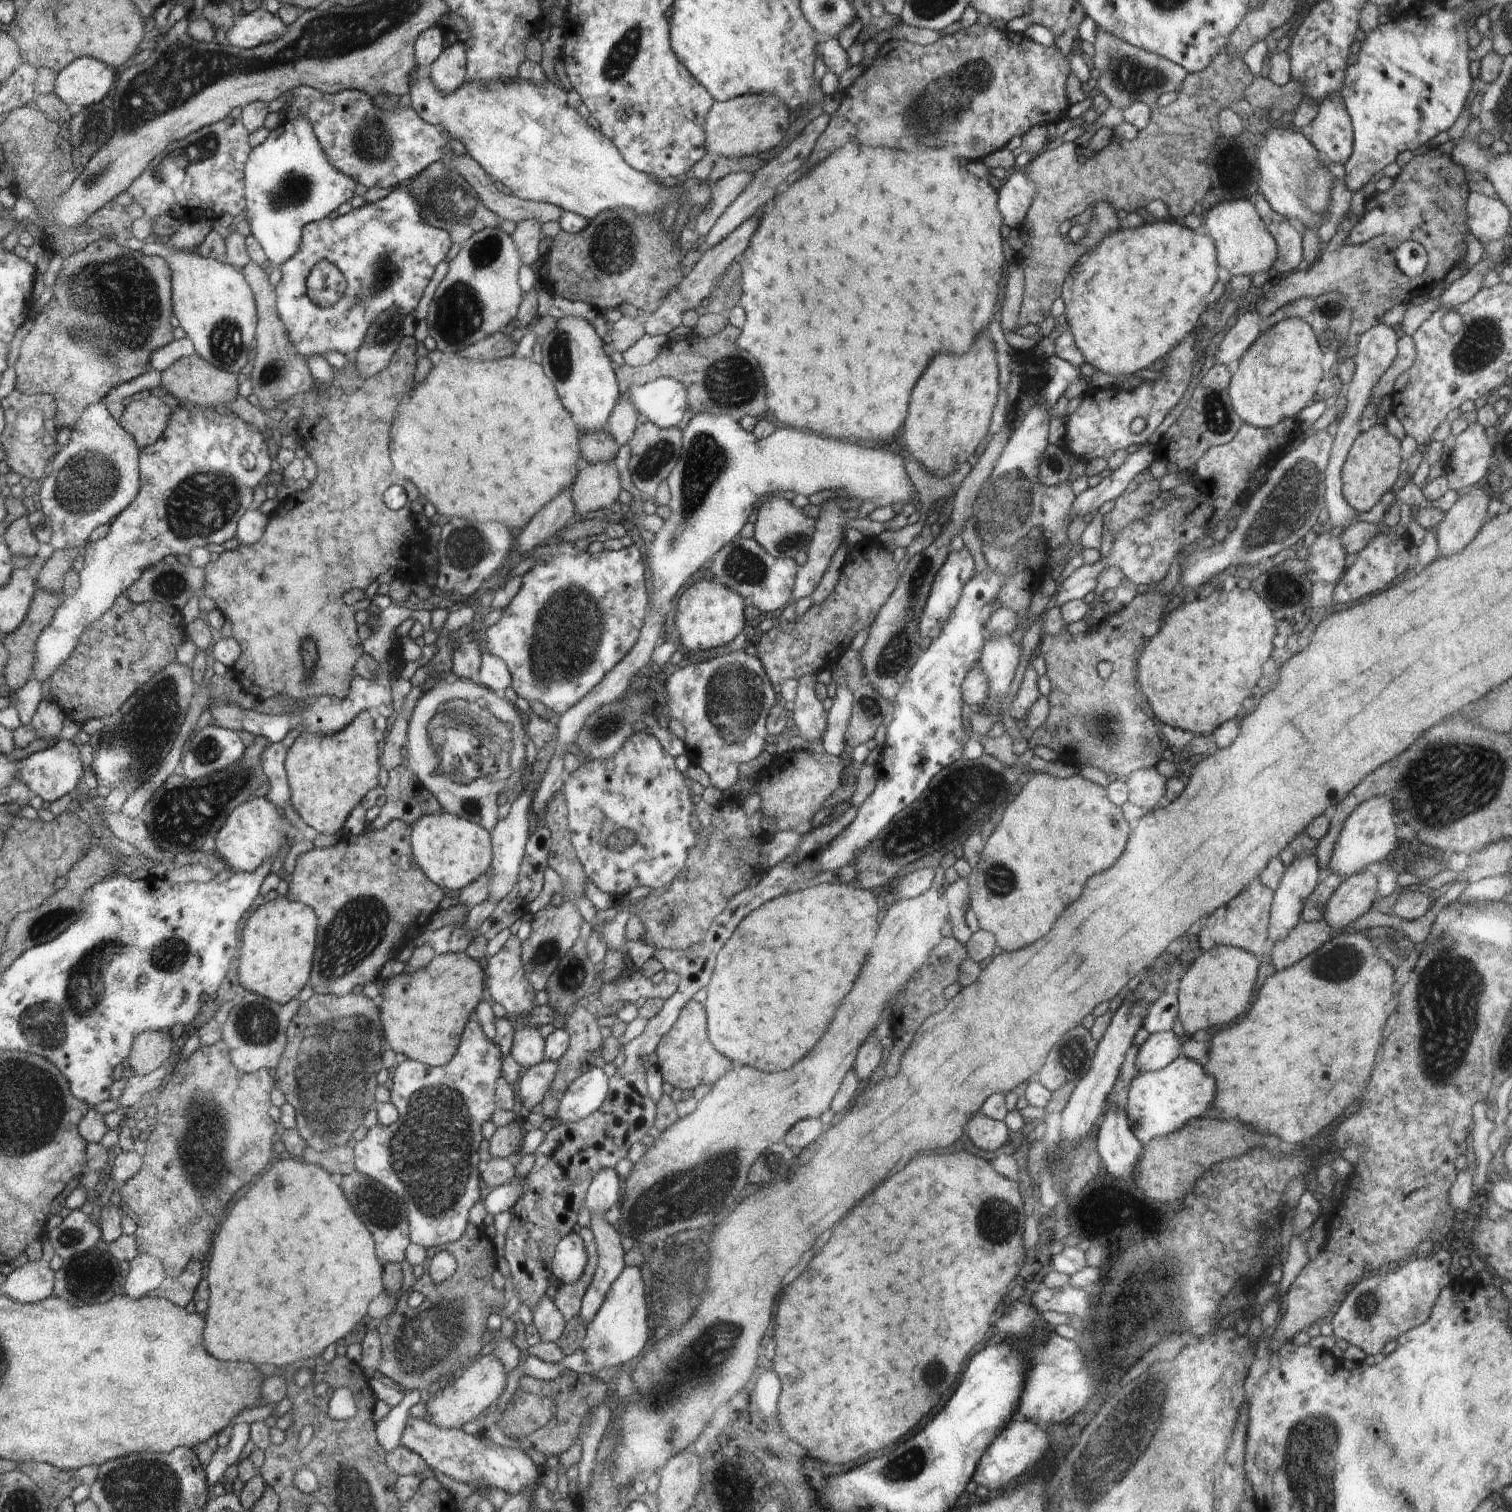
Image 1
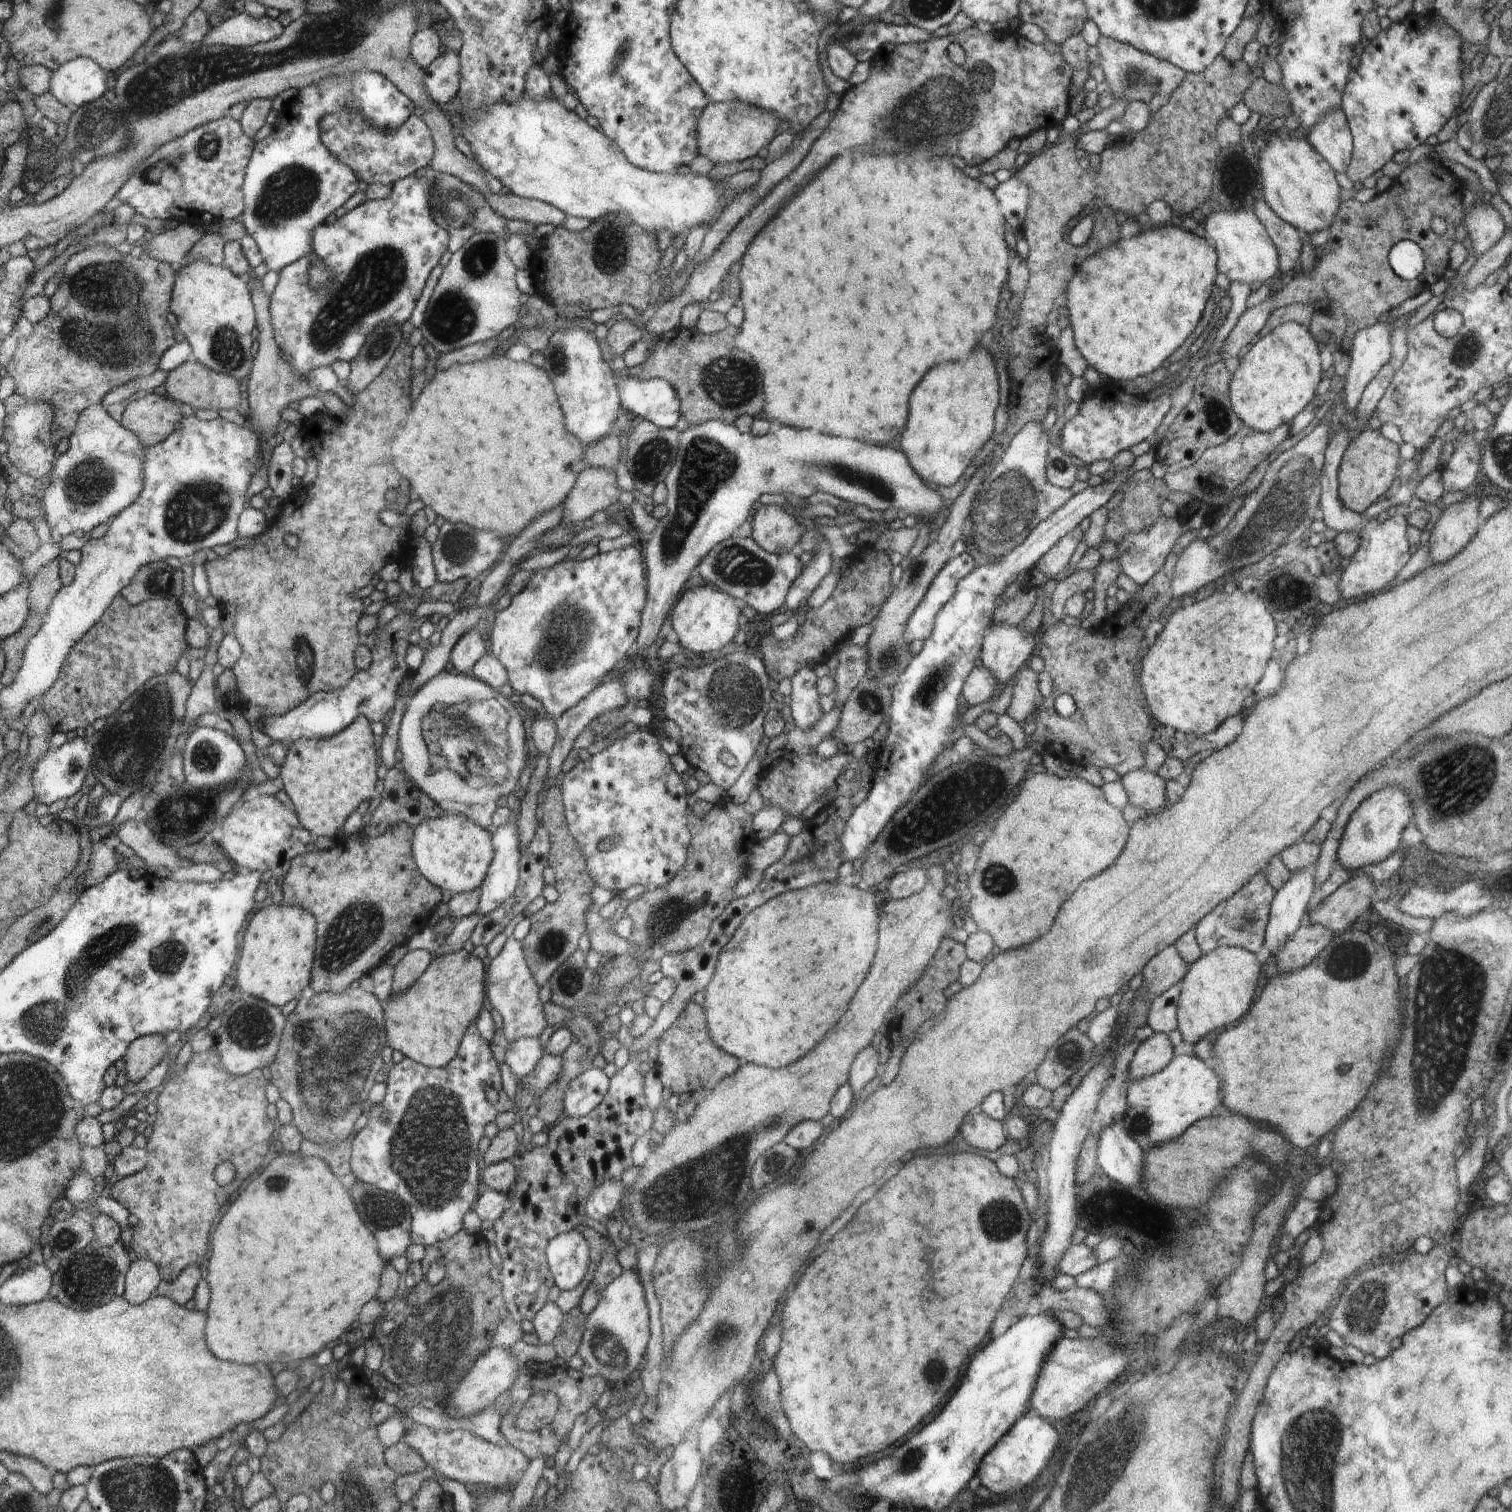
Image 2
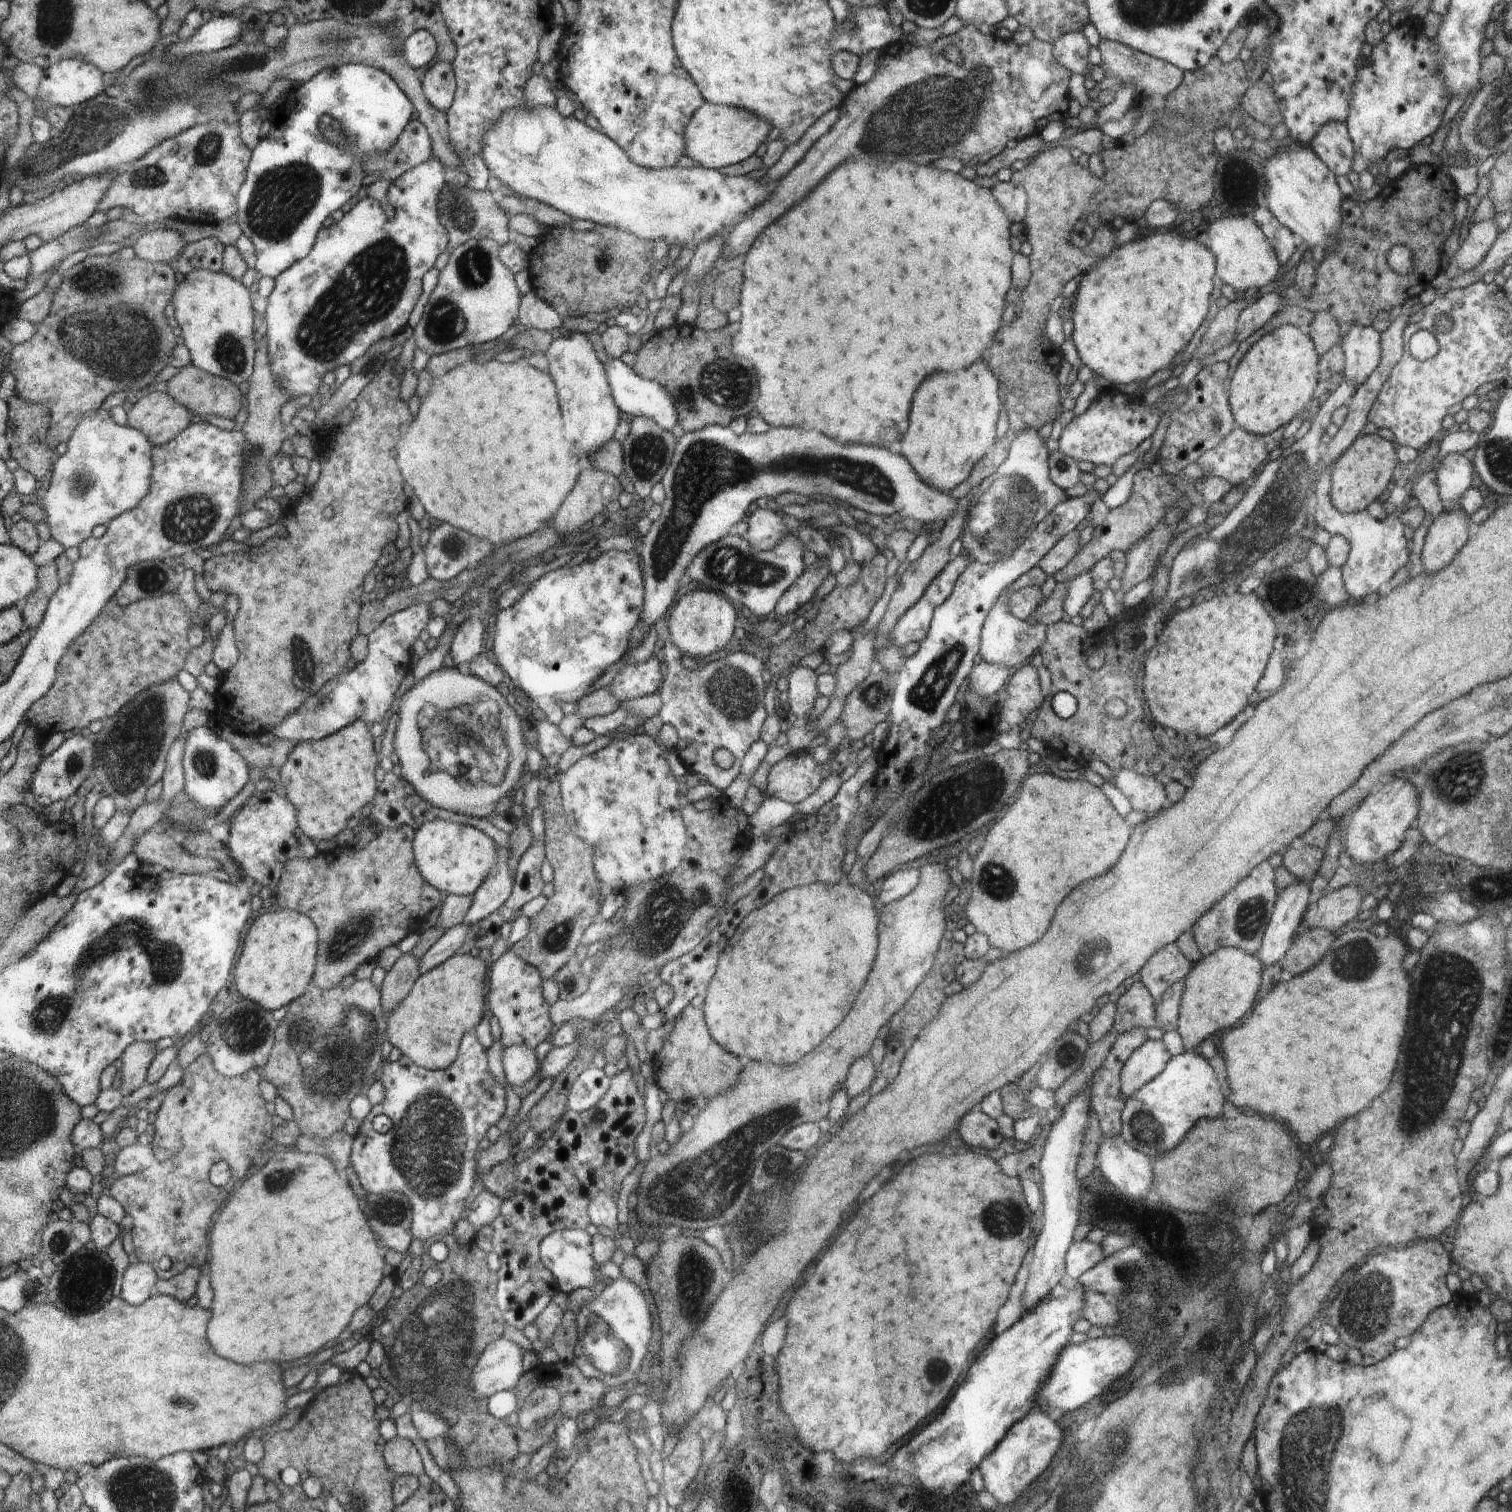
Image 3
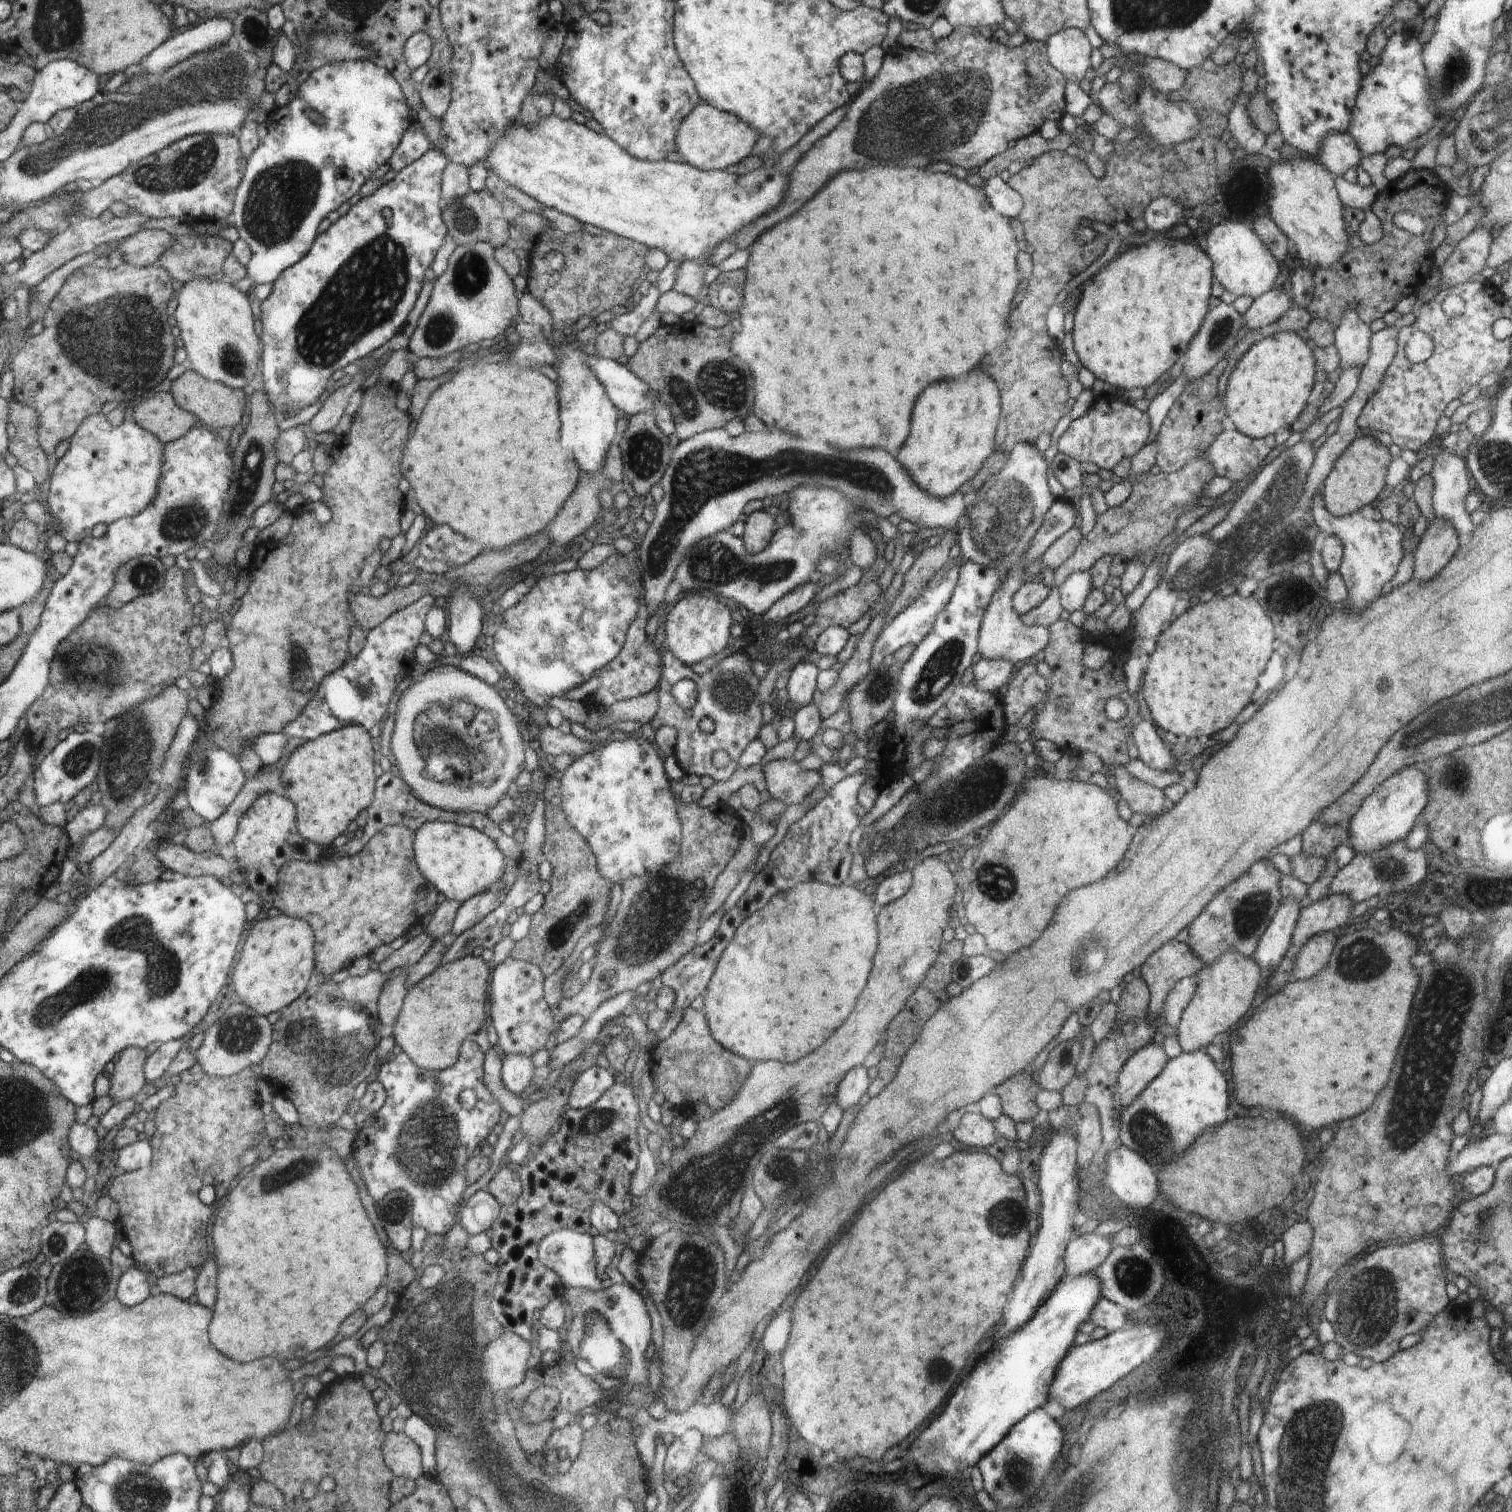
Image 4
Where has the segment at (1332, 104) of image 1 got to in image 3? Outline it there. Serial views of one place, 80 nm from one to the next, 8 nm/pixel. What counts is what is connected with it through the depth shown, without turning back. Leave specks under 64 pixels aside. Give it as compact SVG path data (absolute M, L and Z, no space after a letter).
M1340 121L1323 124L1312 137L1310 147L1336 176L1347 175L1351 171L1354 143L1345 124Z

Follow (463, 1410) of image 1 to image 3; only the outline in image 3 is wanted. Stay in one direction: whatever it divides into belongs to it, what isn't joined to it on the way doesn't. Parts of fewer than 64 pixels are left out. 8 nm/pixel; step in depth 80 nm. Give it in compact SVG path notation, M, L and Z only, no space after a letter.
M504 1337L488 1344L469 1380L473 1396L487 1400L500 1390L514 1390L524 1374L523 1354L520 1346Z

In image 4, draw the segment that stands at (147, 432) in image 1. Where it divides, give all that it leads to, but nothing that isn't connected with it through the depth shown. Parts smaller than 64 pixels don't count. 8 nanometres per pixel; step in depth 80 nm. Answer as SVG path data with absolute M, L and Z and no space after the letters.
M157 392L132 409L134 422L157 436L163 445L173 443L200 425L196 415L177 404L172 392Z

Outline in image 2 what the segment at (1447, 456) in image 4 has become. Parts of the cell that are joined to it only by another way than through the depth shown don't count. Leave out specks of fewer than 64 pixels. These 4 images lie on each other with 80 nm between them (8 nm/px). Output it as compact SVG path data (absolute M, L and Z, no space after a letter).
M1474 431L1462 432L1457 440L1454 454L1441 472L1440 482L1447 492L1471 489L1480 472L1480 445L1474 442Z

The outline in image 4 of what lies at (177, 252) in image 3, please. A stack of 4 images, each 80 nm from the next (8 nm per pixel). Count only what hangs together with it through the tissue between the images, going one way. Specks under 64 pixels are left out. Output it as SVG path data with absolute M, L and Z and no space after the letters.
M162 229L139 230L120 246L124 261L138 267L156 266L175 238Z

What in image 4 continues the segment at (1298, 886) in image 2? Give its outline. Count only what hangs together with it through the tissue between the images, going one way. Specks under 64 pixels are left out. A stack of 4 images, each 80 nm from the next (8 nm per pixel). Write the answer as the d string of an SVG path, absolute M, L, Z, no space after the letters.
M1291 896L1281 900L1253 954L1260 968L1275 969L1282 962L1291 945L1299 912L1304 903Z

